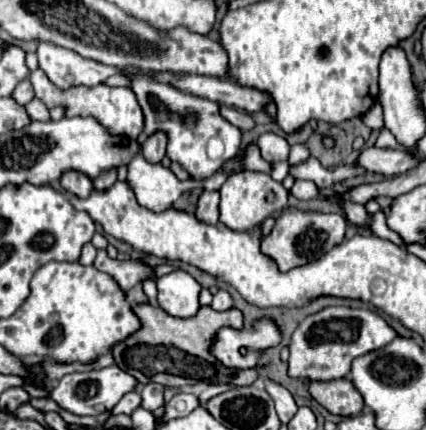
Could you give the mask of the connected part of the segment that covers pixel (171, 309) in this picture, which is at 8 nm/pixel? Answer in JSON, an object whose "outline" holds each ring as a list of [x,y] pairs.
{"outline":[[[183,270],[169,272],[157,282],[157,302],[159,306],[175,318],[191,318],[199,310],[201,286],[193,276]]]}

